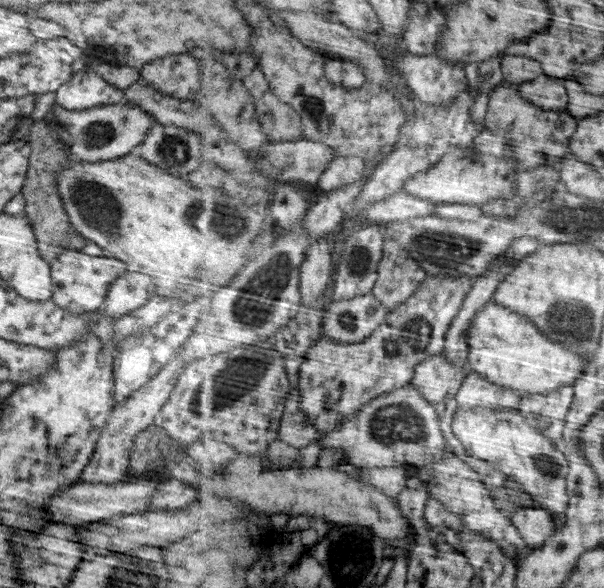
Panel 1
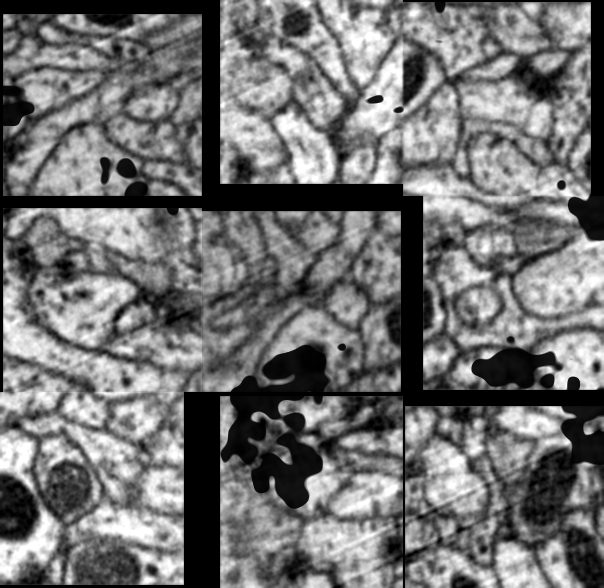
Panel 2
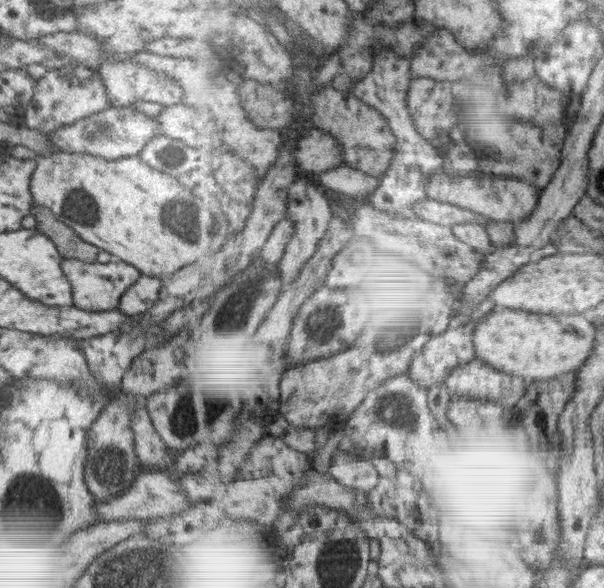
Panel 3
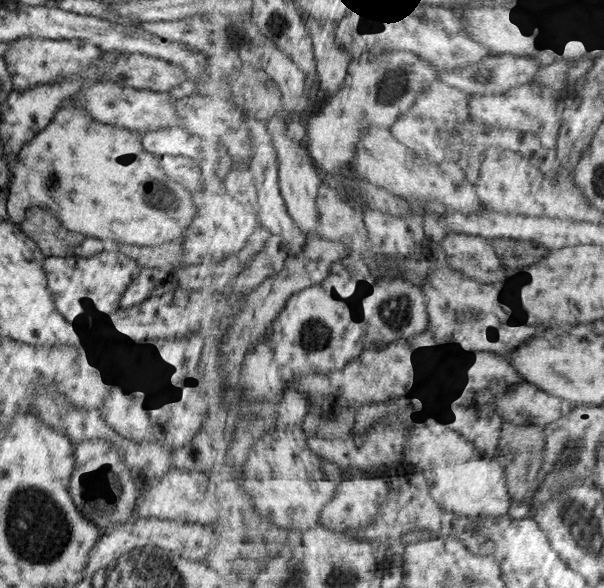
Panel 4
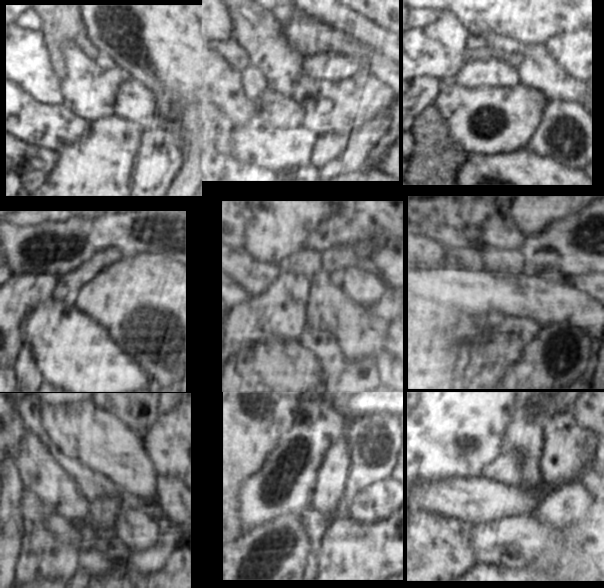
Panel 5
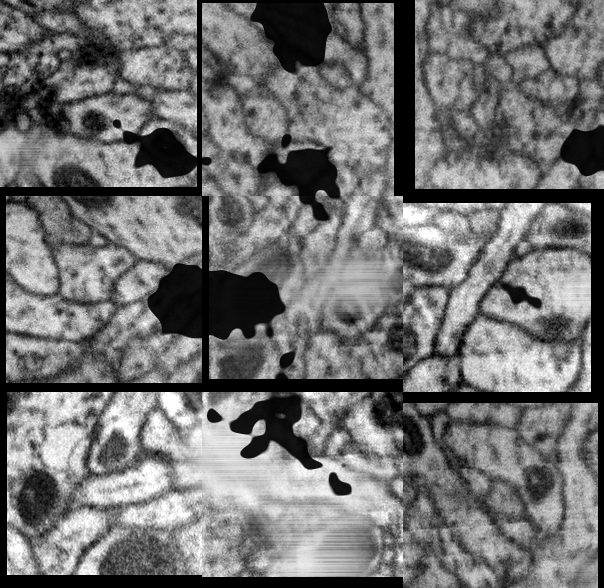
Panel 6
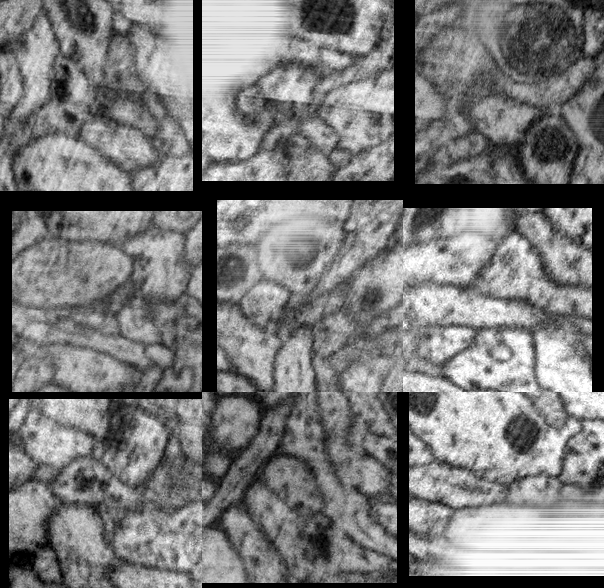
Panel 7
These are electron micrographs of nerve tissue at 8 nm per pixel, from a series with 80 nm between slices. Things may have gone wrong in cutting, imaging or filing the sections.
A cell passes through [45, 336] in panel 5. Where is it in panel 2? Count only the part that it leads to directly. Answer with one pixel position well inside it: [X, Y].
[594, 367]

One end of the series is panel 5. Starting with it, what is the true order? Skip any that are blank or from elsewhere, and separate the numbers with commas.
5, 1, 6, 3, 7, 4, 2

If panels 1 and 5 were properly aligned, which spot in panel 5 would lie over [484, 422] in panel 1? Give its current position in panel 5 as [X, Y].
[69, 419]

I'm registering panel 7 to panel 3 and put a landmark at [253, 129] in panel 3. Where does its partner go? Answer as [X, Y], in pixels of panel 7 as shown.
[303, 458]

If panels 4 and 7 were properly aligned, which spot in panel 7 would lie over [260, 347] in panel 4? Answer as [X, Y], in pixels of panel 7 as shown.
[369, 239]

